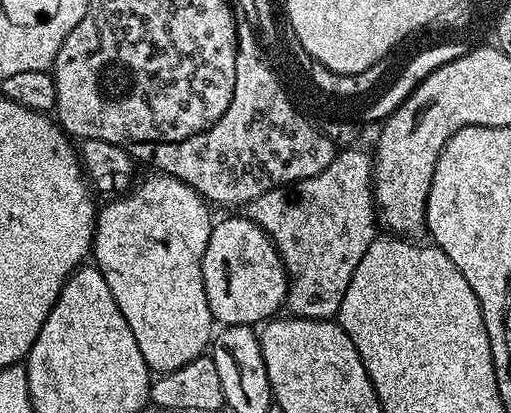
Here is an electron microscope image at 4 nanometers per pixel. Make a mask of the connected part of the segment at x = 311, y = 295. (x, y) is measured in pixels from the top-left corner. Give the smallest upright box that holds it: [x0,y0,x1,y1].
[246,148,377,320]

